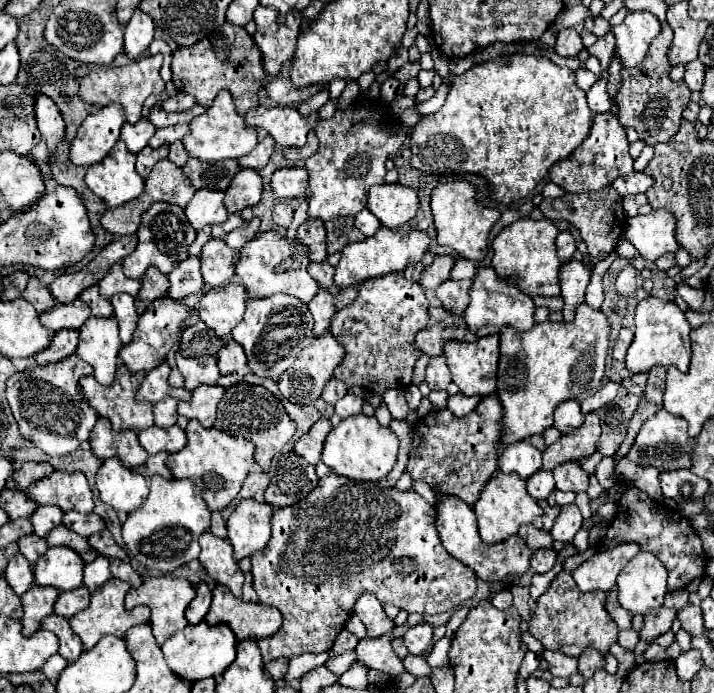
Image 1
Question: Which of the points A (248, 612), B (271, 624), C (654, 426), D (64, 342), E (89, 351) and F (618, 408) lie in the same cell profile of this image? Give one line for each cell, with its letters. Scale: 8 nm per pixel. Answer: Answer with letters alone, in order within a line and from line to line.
A B
C
D
E
F

